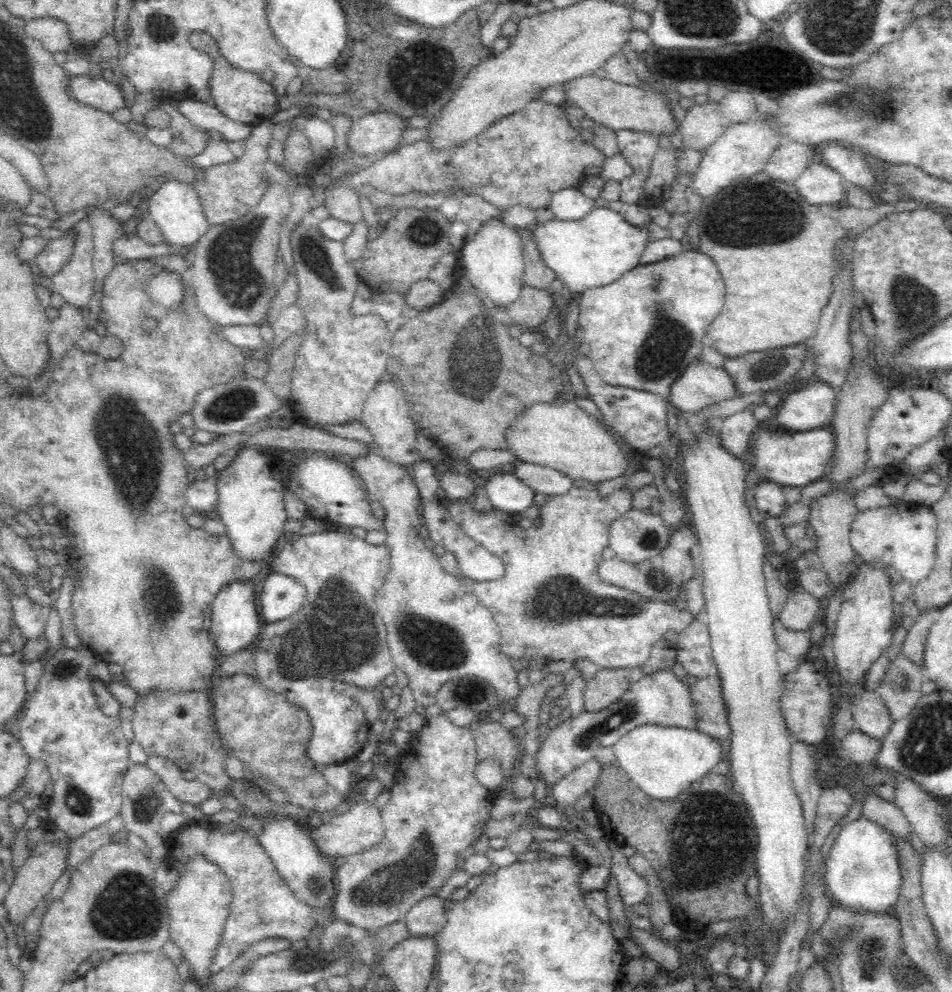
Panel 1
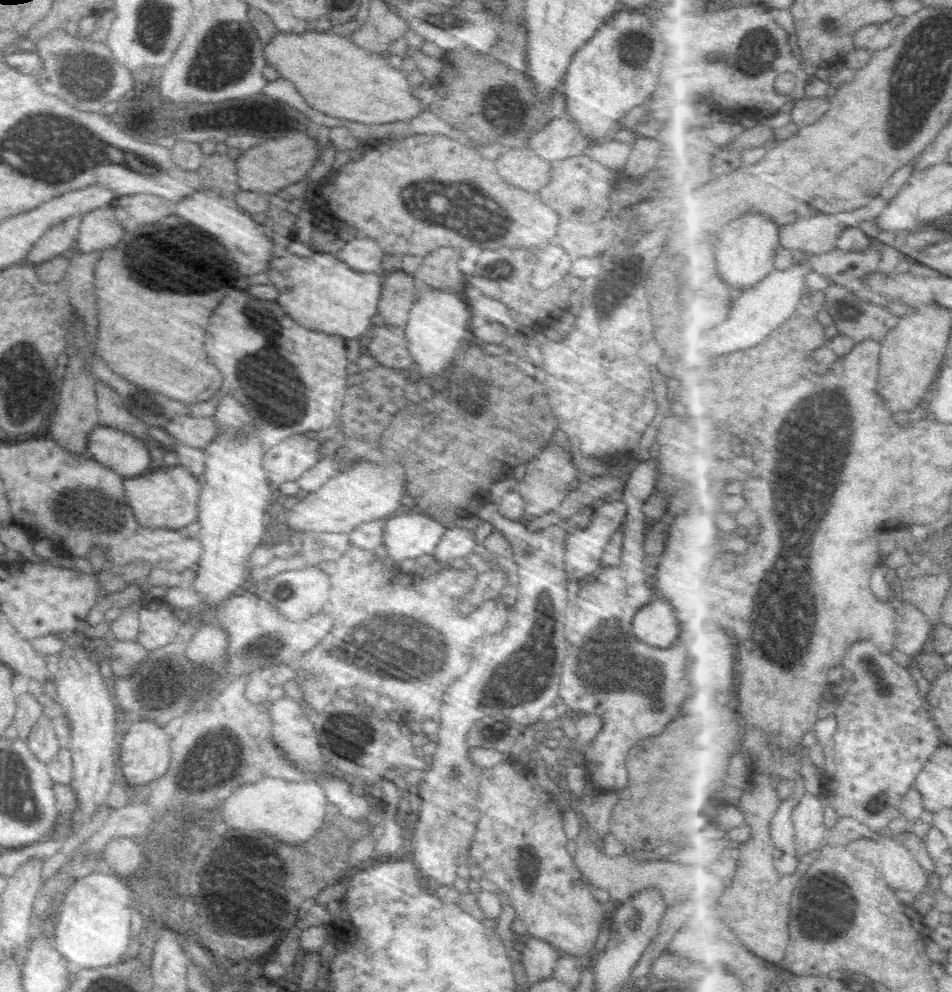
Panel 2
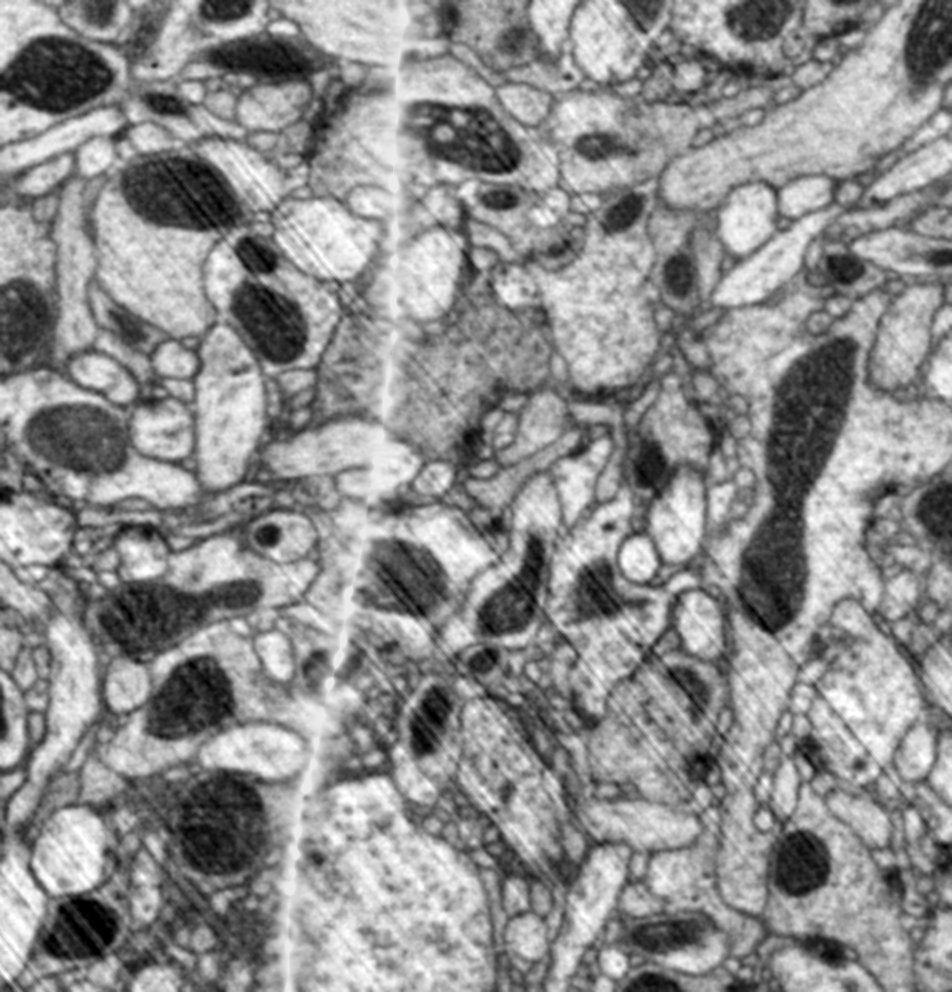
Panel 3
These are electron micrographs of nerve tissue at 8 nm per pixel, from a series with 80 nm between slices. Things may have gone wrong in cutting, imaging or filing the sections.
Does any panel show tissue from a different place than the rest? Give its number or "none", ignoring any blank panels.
none

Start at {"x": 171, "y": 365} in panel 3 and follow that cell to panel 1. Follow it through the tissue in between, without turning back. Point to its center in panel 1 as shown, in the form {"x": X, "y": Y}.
{"x": 700, "y": 385}

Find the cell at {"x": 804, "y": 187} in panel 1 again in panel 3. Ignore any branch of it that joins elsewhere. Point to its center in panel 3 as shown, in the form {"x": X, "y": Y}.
{"x": 100, "y": 156}

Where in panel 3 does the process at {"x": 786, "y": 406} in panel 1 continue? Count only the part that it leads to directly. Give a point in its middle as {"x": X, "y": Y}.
{"x": 96, "y": 372}

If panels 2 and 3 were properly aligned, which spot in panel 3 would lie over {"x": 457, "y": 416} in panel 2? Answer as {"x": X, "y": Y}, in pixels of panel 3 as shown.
{"x": 455, "y": 343}

